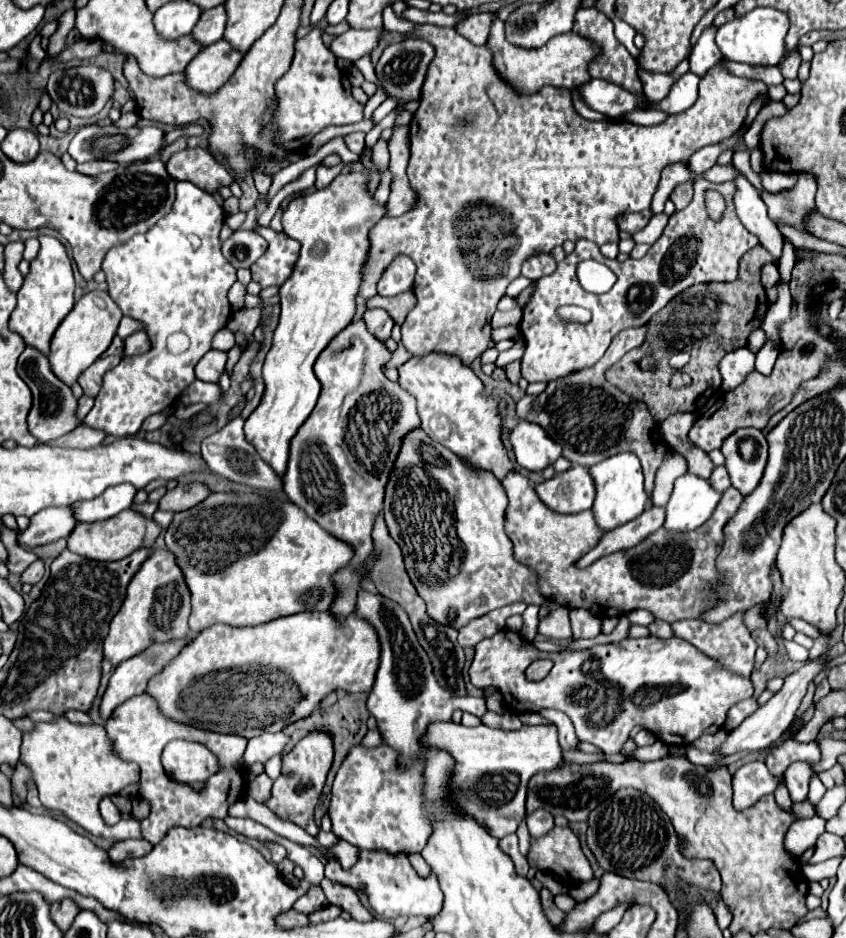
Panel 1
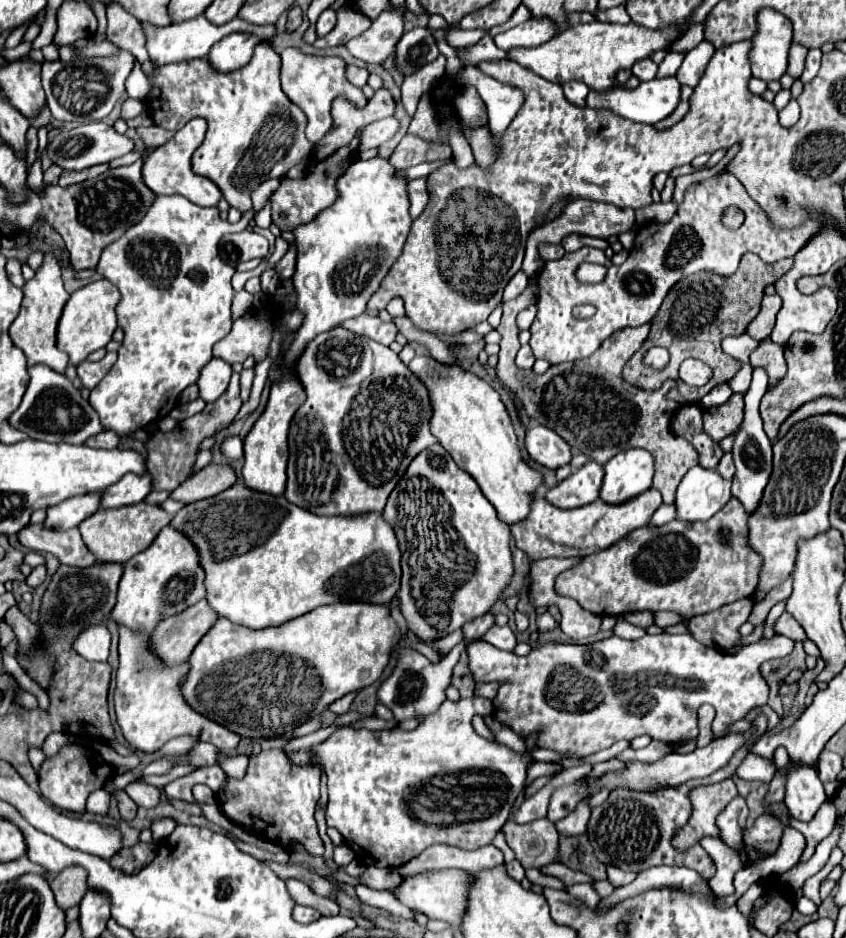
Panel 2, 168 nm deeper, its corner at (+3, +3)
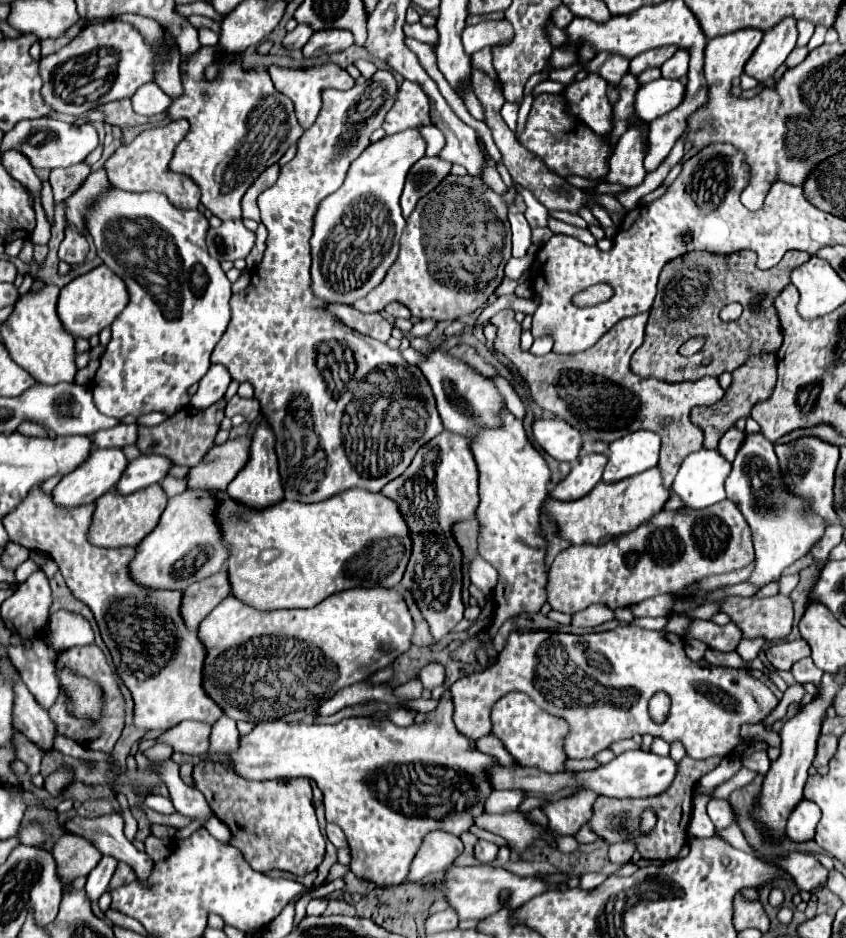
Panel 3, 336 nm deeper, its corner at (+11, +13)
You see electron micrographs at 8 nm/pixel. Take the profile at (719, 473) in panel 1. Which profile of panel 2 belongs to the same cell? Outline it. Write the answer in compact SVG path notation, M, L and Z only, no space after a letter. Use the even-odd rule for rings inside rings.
M731 452L723 454L723 458L721 458L719 466L717 466L717 472L719 472L721 476L725 476L725 480L731 480L731 478L733 478L733 474L735 474L735 464L733 464Z

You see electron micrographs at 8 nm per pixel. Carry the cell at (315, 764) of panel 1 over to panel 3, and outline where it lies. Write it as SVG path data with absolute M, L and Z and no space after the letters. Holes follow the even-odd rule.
M201 760L193 766L193 778L197 790L203 792L207 798L213 814L223 820L231 830L231 844L235 844L245 860L261 872L267 870L287 870L293 874L309 874L313 872L323 856L325 856L325 838L319 832L319 824L315 818L315 810L311 806L311 784L309 778L295 778L295 780L247 780L239 776L231 764L215 762L215 760Z

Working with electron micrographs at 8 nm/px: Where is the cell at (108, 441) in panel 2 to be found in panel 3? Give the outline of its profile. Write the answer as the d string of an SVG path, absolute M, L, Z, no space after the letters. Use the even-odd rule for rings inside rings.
M119 424L109 430L99 430L97 434L91 434L91 440L97 448L123 448L127 444L135 444L137 424Z

